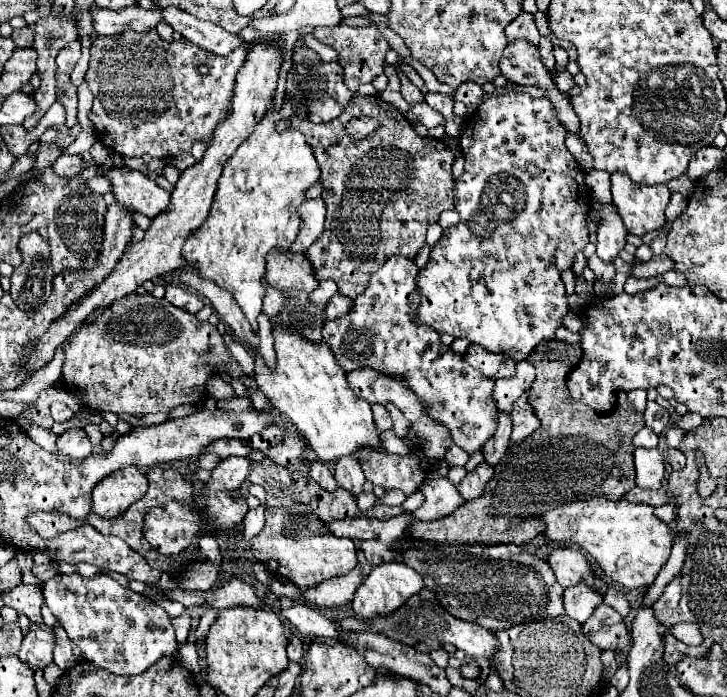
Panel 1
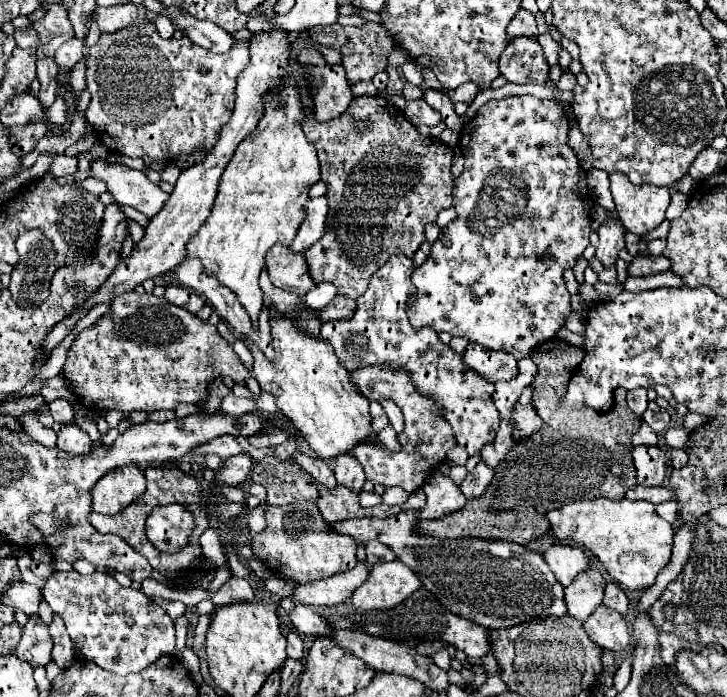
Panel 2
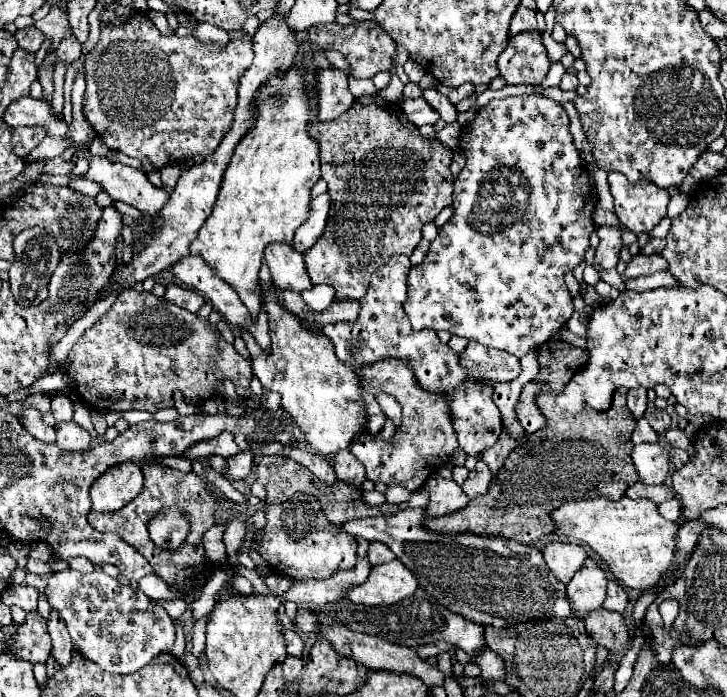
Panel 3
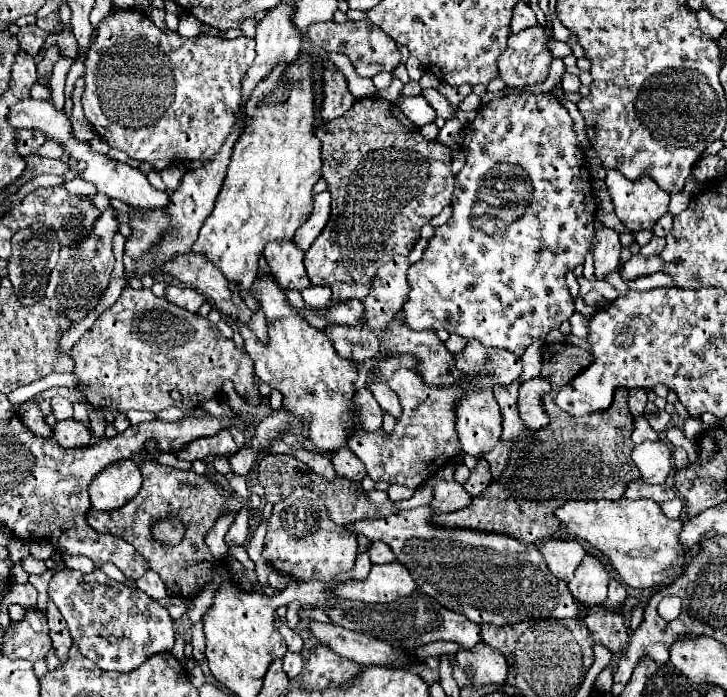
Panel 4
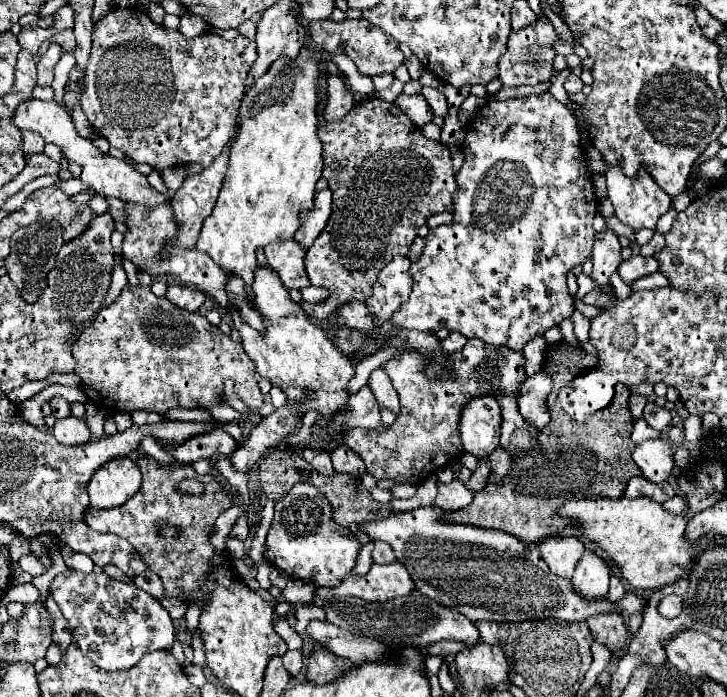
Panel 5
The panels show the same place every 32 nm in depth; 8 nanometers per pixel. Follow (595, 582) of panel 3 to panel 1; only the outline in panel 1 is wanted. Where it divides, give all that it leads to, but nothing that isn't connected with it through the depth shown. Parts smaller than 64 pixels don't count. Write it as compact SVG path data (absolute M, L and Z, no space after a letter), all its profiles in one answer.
M576 584L564 590L564 612L566 616L570 616L572 620L578 620L580 624L584 624L592 616L594 608L600 602L602 602L602 596L592 588L588 588L586 584Z

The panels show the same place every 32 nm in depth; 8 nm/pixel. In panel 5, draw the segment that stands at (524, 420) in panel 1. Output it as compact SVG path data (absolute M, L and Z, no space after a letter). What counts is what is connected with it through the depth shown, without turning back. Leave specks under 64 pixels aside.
M538 372L532 378L528 378L526 384L522 384L518 394L518 408L522 418L538 430L542 430L550 420L546 408L546 396L550 394L550 390L552 390L550 374Z

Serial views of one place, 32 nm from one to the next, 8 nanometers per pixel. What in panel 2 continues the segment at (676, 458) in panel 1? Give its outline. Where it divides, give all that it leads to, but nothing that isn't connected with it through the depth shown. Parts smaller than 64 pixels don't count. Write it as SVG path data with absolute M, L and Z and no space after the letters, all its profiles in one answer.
M672 448L672 450L668 450L668 458L670 458L670 464L672 464L672 468L674 470L680 470L686 462L688 462L688 456L684 454L684 450L682 448Z

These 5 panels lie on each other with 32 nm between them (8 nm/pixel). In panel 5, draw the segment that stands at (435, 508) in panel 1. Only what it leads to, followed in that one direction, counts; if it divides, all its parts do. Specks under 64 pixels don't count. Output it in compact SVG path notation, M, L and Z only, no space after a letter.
M454 478L450 484L442 484L438 480L436 488L438 488L438 494L436 494L436 500L432 502L432 506L442 508L444 512L460 510L460 508L468 506L474 498L474 494L458 478Z

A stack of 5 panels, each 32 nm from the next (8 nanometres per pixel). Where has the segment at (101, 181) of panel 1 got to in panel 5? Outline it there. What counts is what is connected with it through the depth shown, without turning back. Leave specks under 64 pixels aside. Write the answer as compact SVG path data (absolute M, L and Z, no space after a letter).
M72 178L72 180L66 180L66 182L58 182L56 186L60 186L60 190L64 190L68 196L74 196L74 194L92 190L92 188L90 188L88 184L84 184L80 178Z

